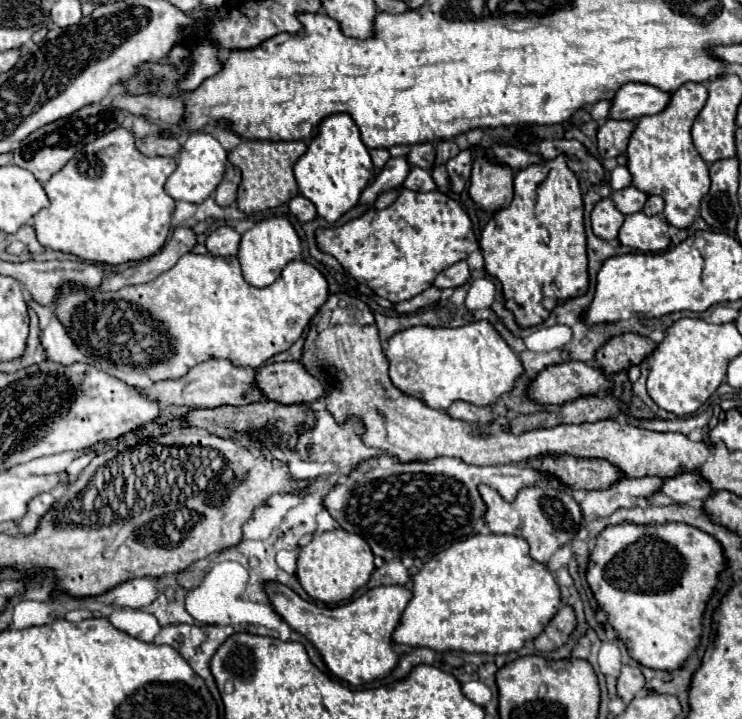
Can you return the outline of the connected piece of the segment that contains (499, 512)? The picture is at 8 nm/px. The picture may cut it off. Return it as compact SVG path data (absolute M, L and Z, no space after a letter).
M480 485L480 495L488 507L486 523L492 529L492 533L516 535L526 539L530 543L532 559L540 563L548 563L550 557L560 547L570 545L582 523L580 505L574 501L574 497L570 497L568 493L556 487L528 487L528 491L520 491L520 495L516 497L516 503L504 501L488 485Z

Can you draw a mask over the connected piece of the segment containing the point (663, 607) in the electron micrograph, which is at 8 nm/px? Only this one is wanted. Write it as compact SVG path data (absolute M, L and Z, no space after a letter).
M684 523L664 525L614 525L606 527L592 549L586 579L602 609L608 611L608 623L626 643L628 653L640 665L662 671L680 669L690 653L698 647L702 635L702 617L708 599L714 595L720 573L726 569L722 545L710 535Z

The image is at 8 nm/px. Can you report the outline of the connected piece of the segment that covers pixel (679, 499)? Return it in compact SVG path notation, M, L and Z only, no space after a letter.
M690 471L684 473L680 477L672 477L664 481L662 493L672 497L676 503L688 503L692 499L708 499L712 497L716 491L712 489L712 485L700 475L700 471Z

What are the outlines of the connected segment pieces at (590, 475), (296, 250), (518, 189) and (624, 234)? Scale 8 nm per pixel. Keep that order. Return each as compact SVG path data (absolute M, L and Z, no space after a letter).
M570 455L544 459L538 467L540 471L552 475L552 479L560 479L564 485L580 491L608 489L624 477L618 467L604 459L572 459Z
M272 217L272 219L258 221L252 229L248 229L242 235L238 259L240 259L242 271L244 271L244 279L250 285L268 287L280 277L286 263L294 261L300 253L302 253L302 241L296 233L296 229L292 227L292 223L286 217Z
M558 155L552 161L526 167L514 175L514 199L506 209L492 215L482 231L480 247L484 251L484 269L502 283L506 307L516 315L516 323L520 327L542 323L558 305L558 301L566 301L588 291L584 201L580 181L568 167L566 155Z
M642 211L626 215L620 227L620 243L644 253L666 251L670 245L668 223L660 215L644 215Z

